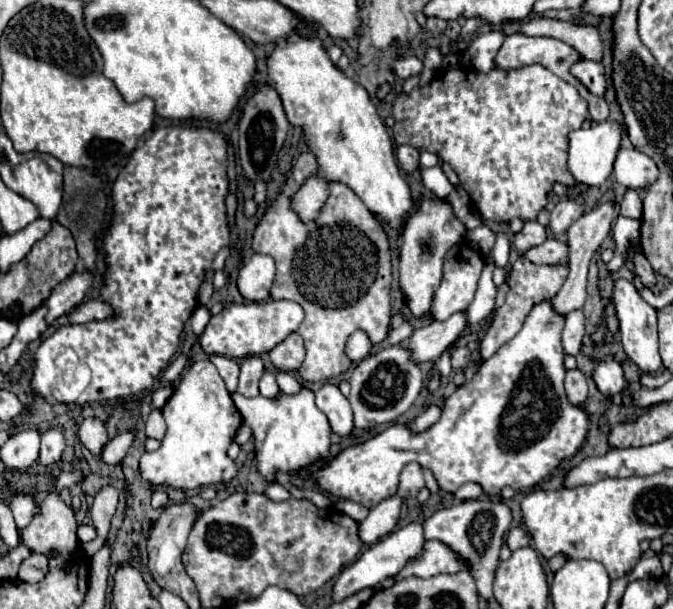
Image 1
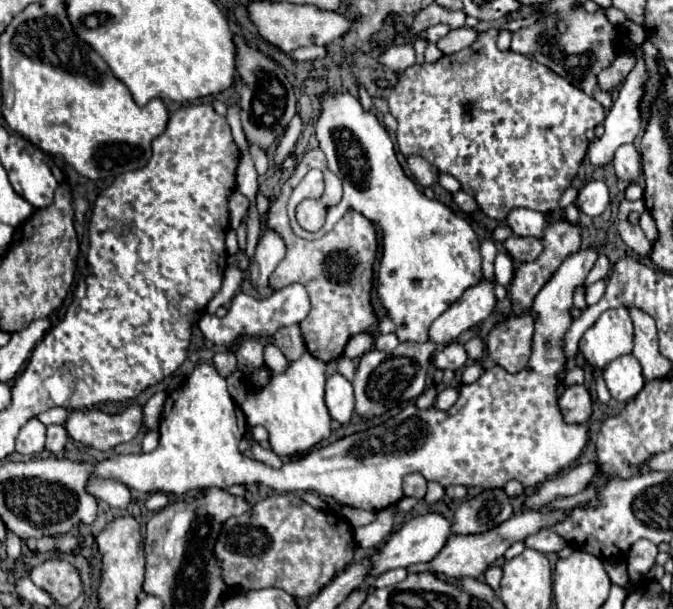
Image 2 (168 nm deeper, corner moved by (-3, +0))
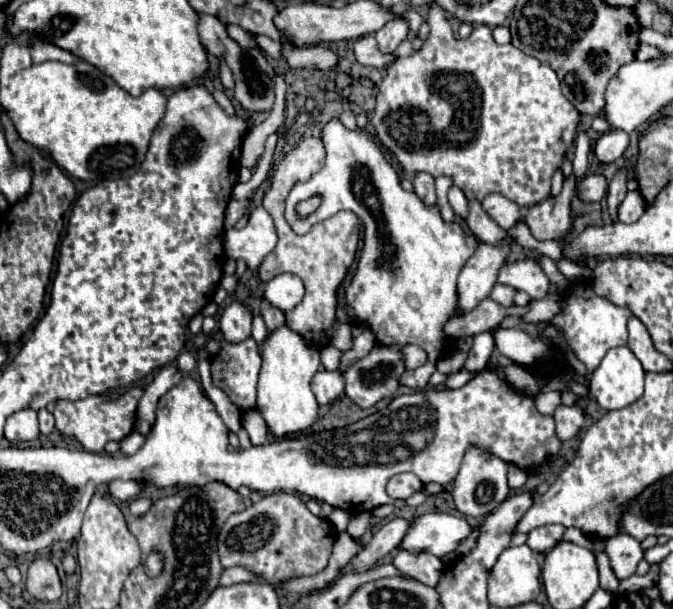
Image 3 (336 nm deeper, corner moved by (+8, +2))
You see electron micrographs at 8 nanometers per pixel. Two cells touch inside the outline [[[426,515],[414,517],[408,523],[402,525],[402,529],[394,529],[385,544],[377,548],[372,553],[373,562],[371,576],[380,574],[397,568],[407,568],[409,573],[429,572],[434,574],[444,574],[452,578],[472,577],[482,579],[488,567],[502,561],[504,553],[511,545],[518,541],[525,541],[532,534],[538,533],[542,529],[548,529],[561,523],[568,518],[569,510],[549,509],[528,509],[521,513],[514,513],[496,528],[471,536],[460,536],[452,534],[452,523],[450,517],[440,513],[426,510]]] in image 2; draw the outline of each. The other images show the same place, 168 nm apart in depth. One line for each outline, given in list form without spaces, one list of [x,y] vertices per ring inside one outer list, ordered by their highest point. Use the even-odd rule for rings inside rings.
[[[528,509],[521,513],[514,513],[496,528],[471,536],[460,536],[453,534],[448,538],[446,545],[433,557],[428,563],[416,563],[407,568],[409,573],[429,572],[434,574],[444,574],[444,576],[452,578],[472,577],[482,579],[482,576],[488,567],[502,561],[504,553],[511,545],[518,541],[525,541],[532,534],[538,533],[542,529],[548,529],[554,525],[561,523],[568,518],[569,510],[549,509],[543,511],[541,509]]]
[[[426,510],[426,515],[414,517],[408,523],[402,525],[402,529],[394,529],[385,544],[377,548],[372,553],[373,562],[371,576],[379,576],[380,574],[397,568],[408,568],[416,563],[428,563],[440,553],[448,538],[452,536],[452,523],[450,517],[443,516],[440,513]]]

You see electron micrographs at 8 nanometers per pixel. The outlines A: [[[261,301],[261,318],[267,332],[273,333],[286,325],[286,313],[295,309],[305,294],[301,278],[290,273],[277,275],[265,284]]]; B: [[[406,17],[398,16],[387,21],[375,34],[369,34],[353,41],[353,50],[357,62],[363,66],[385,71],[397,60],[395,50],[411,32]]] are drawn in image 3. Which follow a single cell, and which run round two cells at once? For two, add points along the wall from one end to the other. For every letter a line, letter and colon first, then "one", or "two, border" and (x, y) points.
A: two, border (262, 300), (264, 299), (285, 314)
B: two, border (374, 34), (373, 36), (378, 44), (378, 48), (382, 52), (394, 54)

